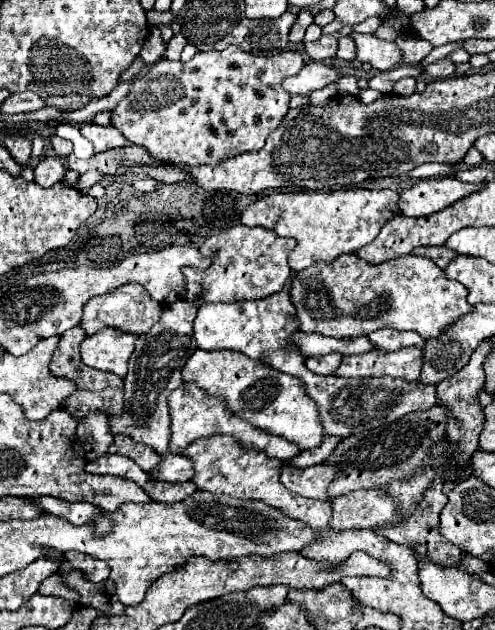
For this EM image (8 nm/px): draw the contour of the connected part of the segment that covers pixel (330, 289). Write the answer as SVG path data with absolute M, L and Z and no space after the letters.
M354 253L340 255L332 263L316 263L308 269L294 275L292 283L292 303L296 305L300 331L320 333L330 337L360 337L376 329L400 329L400 331L418 331L424 339L438 337L442 329L458 321L464 313L472 311L472 305L466 301L468 291L456 281L448 281L444 271L426 257L420 255L402 255L380 265L370 265Z

